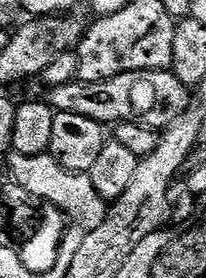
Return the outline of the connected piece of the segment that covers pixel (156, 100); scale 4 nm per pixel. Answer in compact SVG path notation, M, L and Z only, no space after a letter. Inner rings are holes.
M150 68L117 74L101 82L85 82L72 78L68 84L59 84L51 93L46 93L45 99L56 112L82 114L83 117L93 118L93 122L104 126L128 120L131 124L148 124L151 128L162 130L180 114L179 91L181 85L174 72Z

